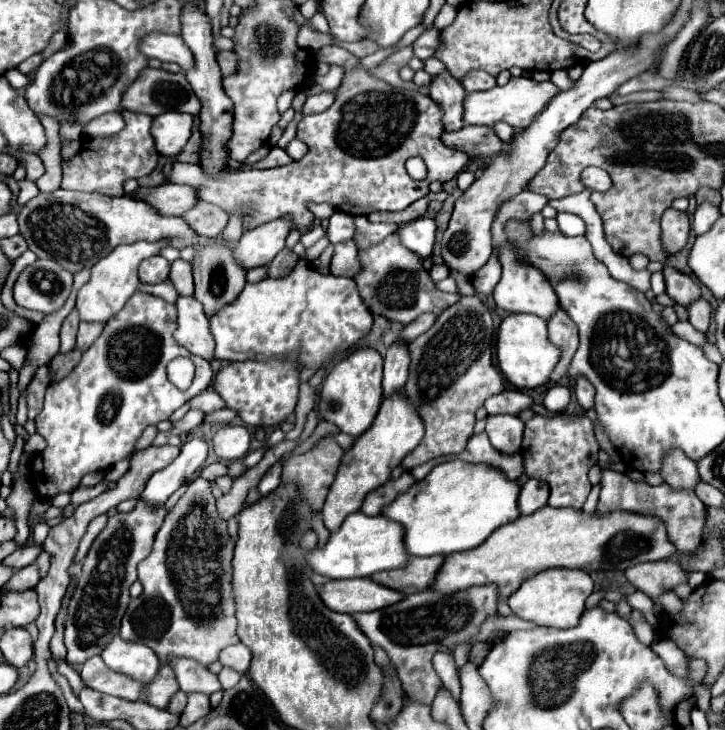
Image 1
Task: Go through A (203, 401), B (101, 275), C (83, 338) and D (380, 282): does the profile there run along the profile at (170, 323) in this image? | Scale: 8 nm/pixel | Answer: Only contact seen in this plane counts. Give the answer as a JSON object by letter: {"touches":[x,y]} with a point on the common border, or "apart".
{"A":{"touches":[198,393]},"B":{"touches":[122,306]},"C":{"touches":[95,339]},"D":"apart"}

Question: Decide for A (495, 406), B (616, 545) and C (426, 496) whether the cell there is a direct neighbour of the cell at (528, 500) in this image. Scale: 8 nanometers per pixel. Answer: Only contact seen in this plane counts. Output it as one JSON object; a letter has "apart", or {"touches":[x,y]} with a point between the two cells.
{"A":"apart","B":{"touches":[533,511]},"C":{"touches":[517,501]}}

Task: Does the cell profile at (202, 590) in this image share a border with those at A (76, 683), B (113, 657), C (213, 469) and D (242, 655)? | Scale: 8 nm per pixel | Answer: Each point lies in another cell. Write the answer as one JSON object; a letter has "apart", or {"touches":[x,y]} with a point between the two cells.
{"A":{"touches":[81,678]},"B":{"touches":[130,674]},"C":{"touches":[205,478]},"D":{"touches":[225,647]}}

